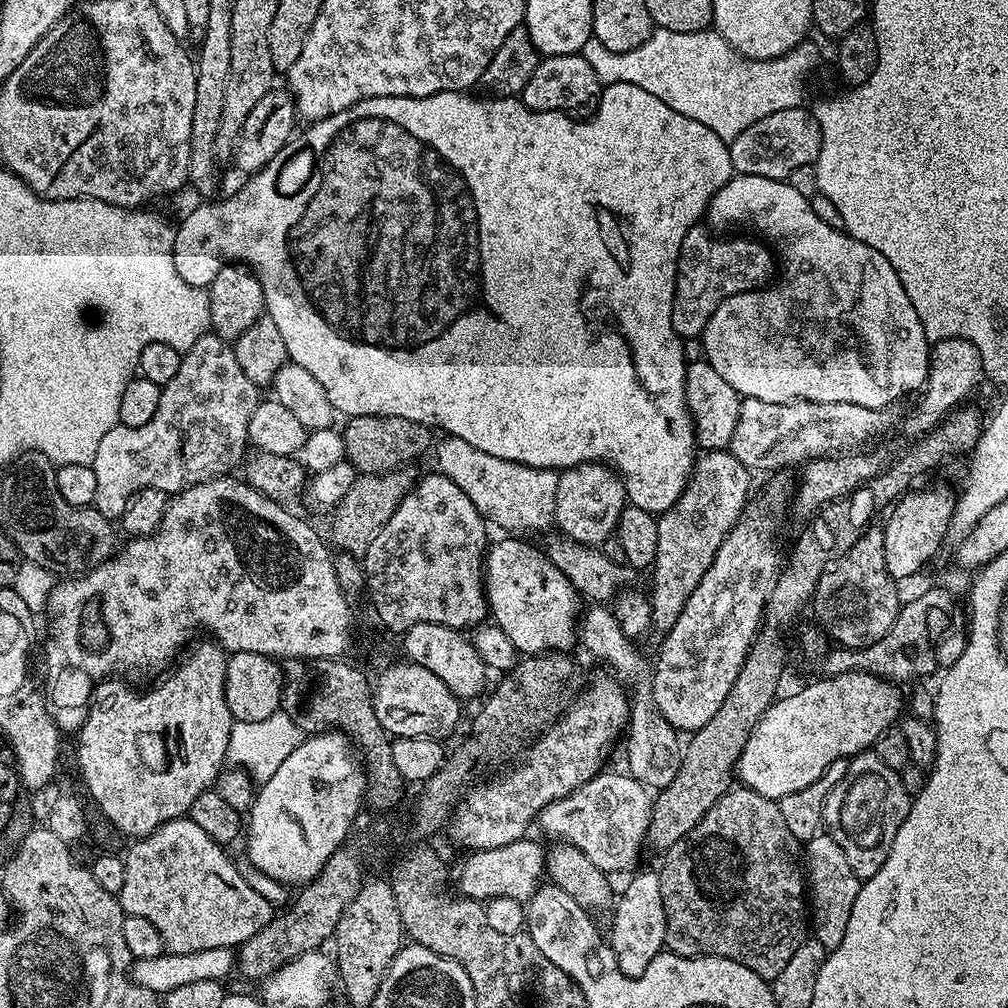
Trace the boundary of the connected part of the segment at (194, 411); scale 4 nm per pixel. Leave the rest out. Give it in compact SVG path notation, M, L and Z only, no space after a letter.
M205 334L198 338L198 342L194 342L194 346L190 346L190 350L181 355L178 374L174 374L174 378L170 378L170 382L161 387L154 418L150 418L146 426L117 426L106 430L102 442L98 442L98 454L94 454L91 462L98 485L94 490L96 509L108 520L116 522L122 510L126 510L130 497L143 488L157 488L175 494L183 488L201 484L204 480L212 480L225 470L232 470L236 463L241 463L245 455L244 448L249 447L250 414L254 414L254 406L261 402L260 392L257 384L246 378L242 366L238 366L235 347L229 341L215 334Z

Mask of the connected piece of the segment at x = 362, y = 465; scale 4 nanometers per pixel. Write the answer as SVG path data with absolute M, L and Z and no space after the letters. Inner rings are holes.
M354 416L343 425L344 455L347 463L355 466L357 473L365 476L392 472L395 468L411 465L434 444L433 429L425 424L410 422L397 416Z

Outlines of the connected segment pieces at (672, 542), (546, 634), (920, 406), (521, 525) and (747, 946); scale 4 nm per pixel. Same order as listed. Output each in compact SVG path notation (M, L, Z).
M708 450L697 455L692 472L688 476L682 494L670 510L658 516L658 554L652 563L652 622L657 633L663 634L678 622L678 614L682 614L682 606L690 594L694 594L694 586L710 570L710 562L714 562L714 554L718 554L718 546L730 534L730 530L740 520L750 499L748 492L748 476L750 470L738 462L727 450Z
M524 538L504 539L508 540L497 544L495 541L482 561L484 597L488 600L491 619L504 631L506 638L514 642L517 653L571 649L571 644L575 645L578 640L578 613L582 608L576 587L554 562L550 562L547 551L540 549L539 552Z
M942 339L935 341L929 349L928 374L922 395L904 418L901 419L900 427L910 440L933 430L949 412L959 407L966 396L977 386L980 378L983 378L983 364L978 350L966 339Z
M457 436L442 439L434 448L437 469L470 498L487 523L508 531L505 532L508 534L528 534L524 532L550 528L555 523L559 476L555 469L532 468L485 454Z
M743 786L729 788L728 793L722 798L718 798L718 802L714 802L714 806L710 806L710 810L706 810L706 814L700 819L698 826L694 826L694 830L690 830L688 836L683 836L681 840L674 842L674 846L663 853L662 860L664 860L664 865L659 865L658 871L662 886L662 906L666 910L664 947L667 951L679 956L730 958L734 962L754 970L754 974L758 974L763 980L770 982L774 978L778 978L778 974L782 974L786 962L790 962L790 954L794 954L794 950L798 950L798 946L802 946L802 942L809 939L810 908L806 903L806 868L802 863L802 842L798 838L794 838L794 834L790 834L785 820L782 819L782 810L777 801Z

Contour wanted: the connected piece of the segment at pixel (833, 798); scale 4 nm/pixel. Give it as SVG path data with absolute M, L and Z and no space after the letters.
M875 751L860 752L848 760L848 769L842 782L838 782L838 786L834 786L834 790L830 790L824 803L823 827L826 829L827 835L832 836L834 842L838 842L838 846L842 846L842 854L846 854L846 862L850 862L850 870L854 870L854 874L860 877L861 881L878 874L882 862L886 862L886 858L890 854L890 846L894 846L898 826L902 826L902 822L906 822L906 814L911 805L912 797L908 795L906 786L902 786L899 771L886 766L886 762L882 762L882 758L878 758Z

